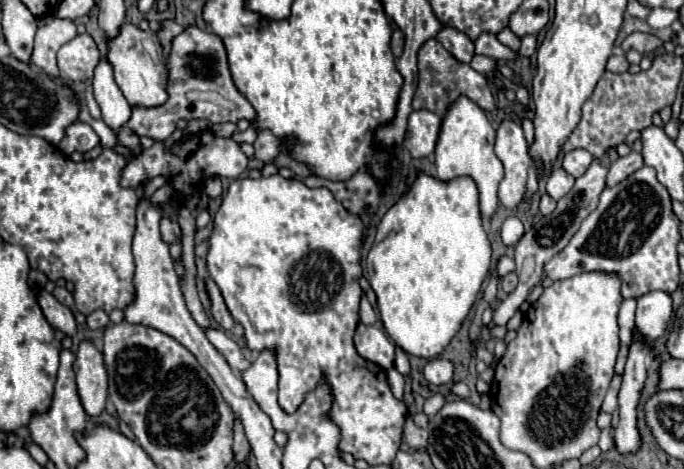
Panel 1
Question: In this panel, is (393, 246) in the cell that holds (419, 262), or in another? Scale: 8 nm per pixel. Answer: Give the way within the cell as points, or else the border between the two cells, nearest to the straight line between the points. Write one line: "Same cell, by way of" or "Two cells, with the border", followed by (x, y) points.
Same cell, by way of (411, 246)

